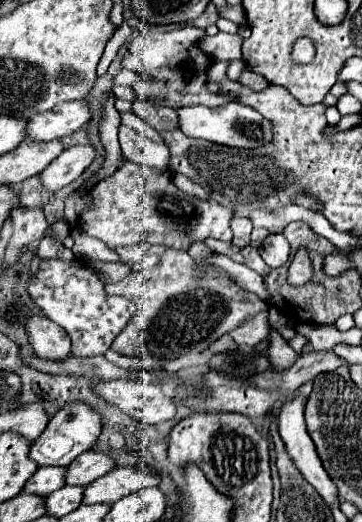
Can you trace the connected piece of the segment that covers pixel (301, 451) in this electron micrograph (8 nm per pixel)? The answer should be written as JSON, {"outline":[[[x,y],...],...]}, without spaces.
{"outline":[[[295,393],[287,395],[283,407],[281,407],[281,413],[279,413],[279,435],[285,443],[285,449],[291,457],[291,461],[297,465],[297,469],[301,471],[301,475],[305,477],[307,483],[313,485],[313,489],[317,489],[317,493],[323,497],[323,501],[327,505],[333,505],[333,503],[339,503],[339,493],[337,493],[337,487],[333,485],[331,477],[327,475],[327,471],[323,469],[321,465],[321,459],[317,457],[317,451],[315,451],[315,445],[305,429],[305,419],[303,419],[303,405],[305,405],[305,397],[297,397]]]}

